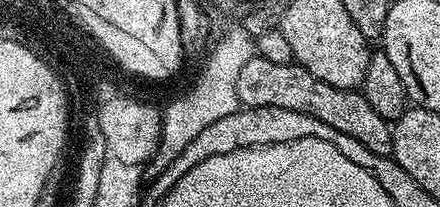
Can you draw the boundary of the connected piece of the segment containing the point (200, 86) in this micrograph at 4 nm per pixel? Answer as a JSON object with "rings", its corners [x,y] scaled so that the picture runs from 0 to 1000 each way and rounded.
{"rings":[[[545,130],[520,140],[502,184],[491,184],[489,213],[473,242],[461,309],[455,319],[457,357],[448,396],[423,449],[411,449],[366,551],[366,681],[359,691],[357,739],[339,778],[334,816],[341,841],[370,831],[398,763],[416,734],[427,700],[480,594],[525,556],[548,507],[543,459],[534,440],[548,333],[559,314],[561,285],[580,271],[580,198]]]}

